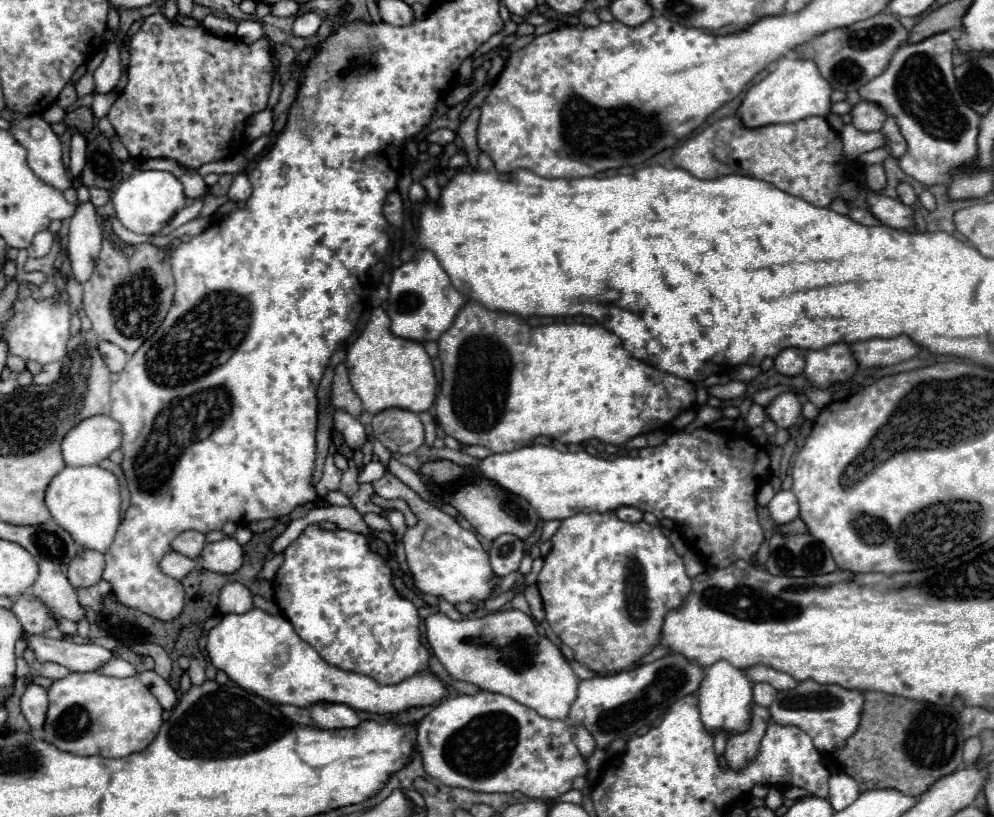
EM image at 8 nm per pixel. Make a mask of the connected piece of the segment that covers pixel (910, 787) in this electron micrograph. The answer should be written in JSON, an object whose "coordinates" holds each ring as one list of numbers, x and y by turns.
{"coordinates":[[867,692,857,732,847,740,843,748,837,748,833,756,841,764,843,772,857,782,861,792,893,788,905,796,921,796,939,778,949,776,963,766,963,742,959,712,953,706,935,706,927,702,913,702,901,696,887,696,883,692]]}

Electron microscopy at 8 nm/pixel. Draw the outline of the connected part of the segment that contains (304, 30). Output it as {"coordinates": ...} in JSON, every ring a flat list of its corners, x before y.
{"coordinates":[[317,12,301,14,301,16,297,16,297,20,295,20,295,24,293,24,293,34,295,34,295,36,309,38,309,36,313,36,313,34,319,30,321,22,323,22,323,20,321,20,321,16,319,16]]}

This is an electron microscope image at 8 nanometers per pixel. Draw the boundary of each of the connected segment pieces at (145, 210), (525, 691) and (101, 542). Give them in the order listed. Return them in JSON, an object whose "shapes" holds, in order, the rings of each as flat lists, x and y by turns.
{"shapes":[[[139,170,129,176,113,194,113,206,117,220,135,234,159,234,173,216,185,206,185,194,181,182,171,176,171,172,159,170]],[[503,610,455,622,443,612,435,612,425,620,425,634,433,654,453,680,471,682,481,690,509,696,545,718,567,718,577,696,579,678,563,658,561,650,549,638,539,636,527,614,519,610]],[[67,466,61,470,49,484,45,494,45,504,53,516,53,520,71,532,73,540,89,550,107,552,113,544,115,532,119,528,119,510,121,510,121,494,119,480,113,472,101,466]]]}

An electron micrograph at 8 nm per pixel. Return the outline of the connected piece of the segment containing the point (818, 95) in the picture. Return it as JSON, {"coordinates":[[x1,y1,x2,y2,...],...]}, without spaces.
{"coordinates":[[781,58,777,62,775,72,763,78,759,84,753,84,743,102,737,108,737,116,741,118,745,128,761,128,769,124,785,124,797,122,807,116,827,116,831,106,831,86,827,80,819,76,819,70,809,60,797,58]]}

